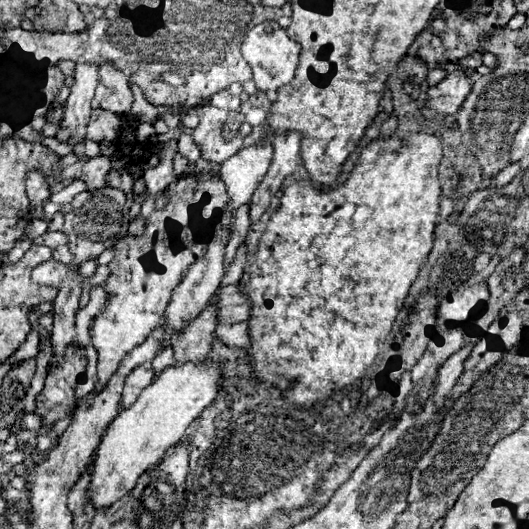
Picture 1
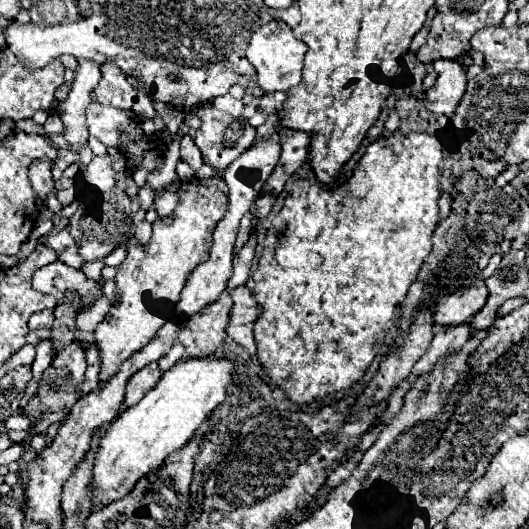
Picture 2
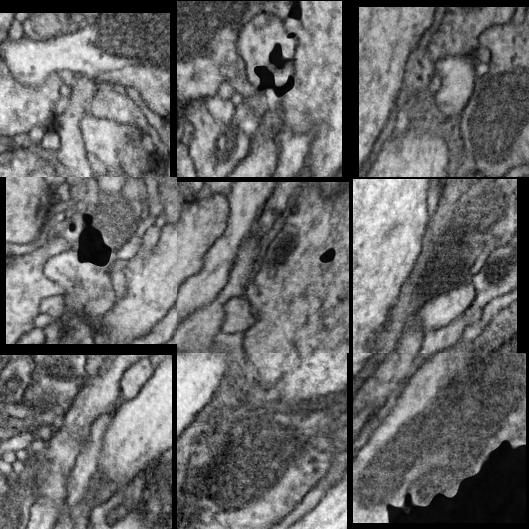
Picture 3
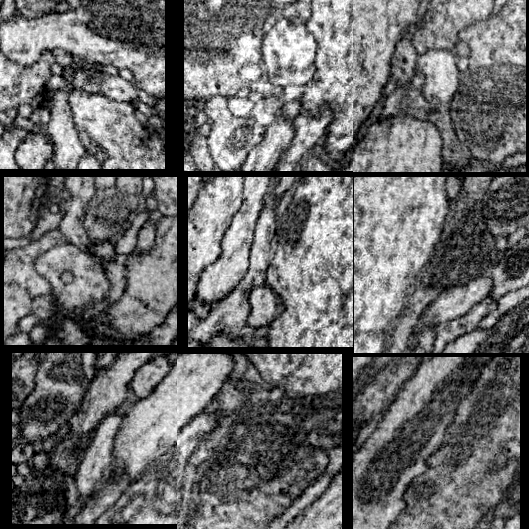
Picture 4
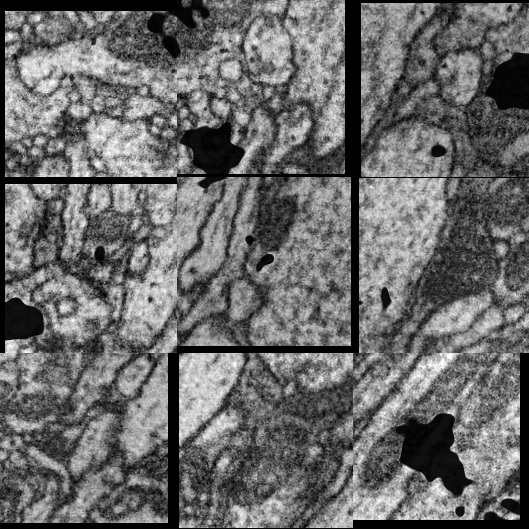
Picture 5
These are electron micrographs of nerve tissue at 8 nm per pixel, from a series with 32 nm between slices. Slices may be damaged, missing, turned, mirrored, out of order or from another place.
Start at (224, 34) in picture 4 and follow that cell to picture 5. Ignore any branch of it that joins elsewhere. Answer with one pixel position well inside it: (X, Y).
(177, 32)

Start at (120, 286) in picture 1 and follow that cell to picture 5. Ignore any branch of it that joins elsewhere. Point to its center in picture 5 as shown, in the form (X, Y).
(150, 301)

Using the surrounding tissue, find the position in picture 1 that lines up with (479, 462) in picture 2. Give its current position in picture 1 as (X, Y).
(478, 458)

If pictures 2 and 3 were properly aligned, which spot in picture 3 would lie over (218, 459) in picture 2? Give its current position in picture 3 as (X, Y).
(207, 461)

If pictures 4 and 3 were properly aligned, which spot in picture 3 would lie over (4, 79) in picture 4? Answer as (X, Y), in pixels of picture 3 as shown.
(14, 102)

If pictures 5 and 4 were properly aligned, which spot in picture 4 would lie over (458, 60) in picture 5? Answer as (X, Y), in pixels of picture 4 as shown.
(437, 57)

